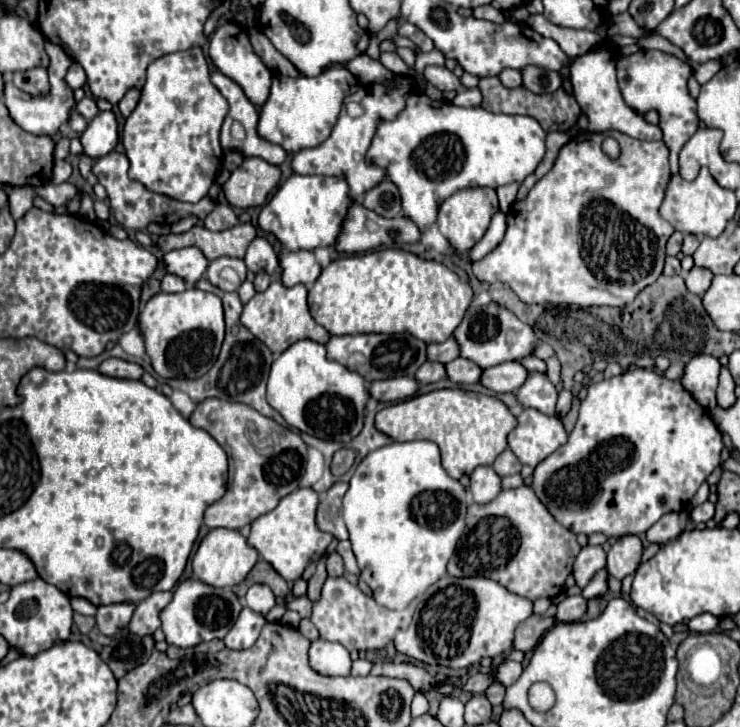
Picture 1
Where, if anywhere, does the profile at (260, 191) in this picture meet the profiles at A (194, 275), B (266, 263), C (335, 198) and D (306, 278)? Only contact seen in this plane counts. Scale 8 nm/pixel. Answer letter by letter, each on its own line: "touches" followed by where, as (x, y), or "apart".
A: apart
B: apart
C: touches (270, 195)
D: apart

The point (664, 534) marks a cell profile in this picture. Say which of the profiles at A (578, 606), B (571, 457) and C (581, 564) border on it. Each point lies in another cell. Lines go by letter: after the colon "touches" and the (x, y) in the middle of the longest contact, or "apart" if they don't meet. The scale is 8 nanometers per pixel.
A: apart
B: touches (663, 515)
C: apart

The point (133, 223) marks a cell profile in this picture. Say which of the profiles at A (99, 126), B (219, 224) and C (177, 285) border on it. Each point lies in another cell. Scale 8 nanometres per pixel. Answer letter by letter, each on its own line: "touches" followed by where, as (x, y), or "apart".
A: touches (104, 155)
B: touches (210, 211)
C: apart

